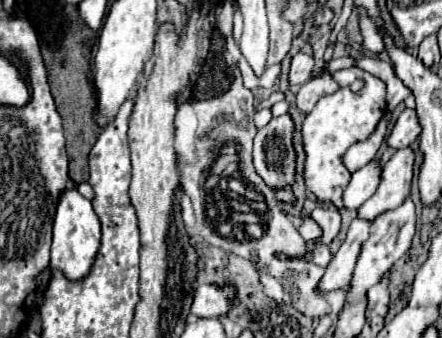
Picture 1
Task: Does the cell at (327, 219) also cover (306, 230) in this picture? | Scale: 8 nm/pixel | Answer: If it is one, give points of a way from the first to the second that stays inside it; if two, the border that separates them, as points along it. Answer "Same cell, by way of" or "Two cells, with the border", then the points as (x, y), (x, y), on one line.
Two cells, with the border (311, 217), (320, 226), (320, 229), (323, 229), (323, 235), (321, 236), (320, 241)

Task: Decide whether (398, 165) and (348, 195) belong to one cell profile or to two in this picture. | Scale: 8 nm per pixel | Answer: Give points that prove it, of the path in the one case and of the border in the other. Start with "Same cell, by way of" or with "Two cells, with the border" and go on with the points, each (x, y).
Two cells, with the border (358, 209), (379, 188), (380, 175), (383, 168)

